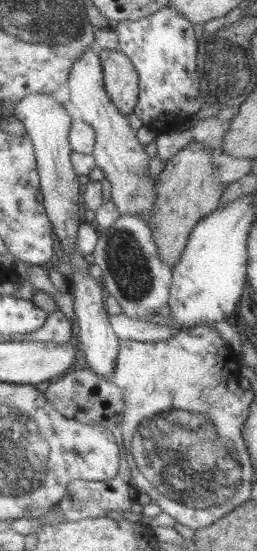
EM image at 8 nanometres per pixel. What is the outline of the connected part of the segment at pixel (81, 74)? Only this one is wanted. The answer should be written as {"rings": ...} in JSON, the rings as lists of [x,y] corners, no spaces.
{"rings":[[[95,46],[89,47],[72,64],[67,84],[72,105],[78,109],[80,119],[95,133],[91,154],[95,167],[100,167],[103,178],[110,184],[110,199],[119,215],[148,215],[149,224],[151,209],[157,196],[155,181],[149,176],[149,157],[144,152],[144,145],[138,142],[136,131],[130,128],[126,115],[122,115],[106,95],[101,61]]]}

